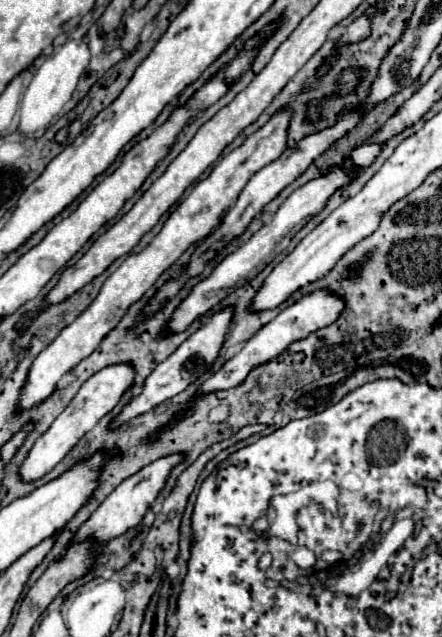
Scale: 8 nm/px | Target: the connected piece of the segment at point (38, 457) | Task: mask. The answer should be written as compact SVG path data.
M110 365L102 371L98 371L96 375L92 375L76 393L76 397L70 401L70 405L56 417L56 421L50 425L50 429L36 439L36 443L32 445L30 453L26 455L26 459L22 461L22 465L18 467L18 475L22 481L32 483L42 479L46 473L50 473L62 459L64 455L106 415L114 409L114 405L118 403L118 399L122 397L122 393L132 385L134 379L134 371L130 365Z

